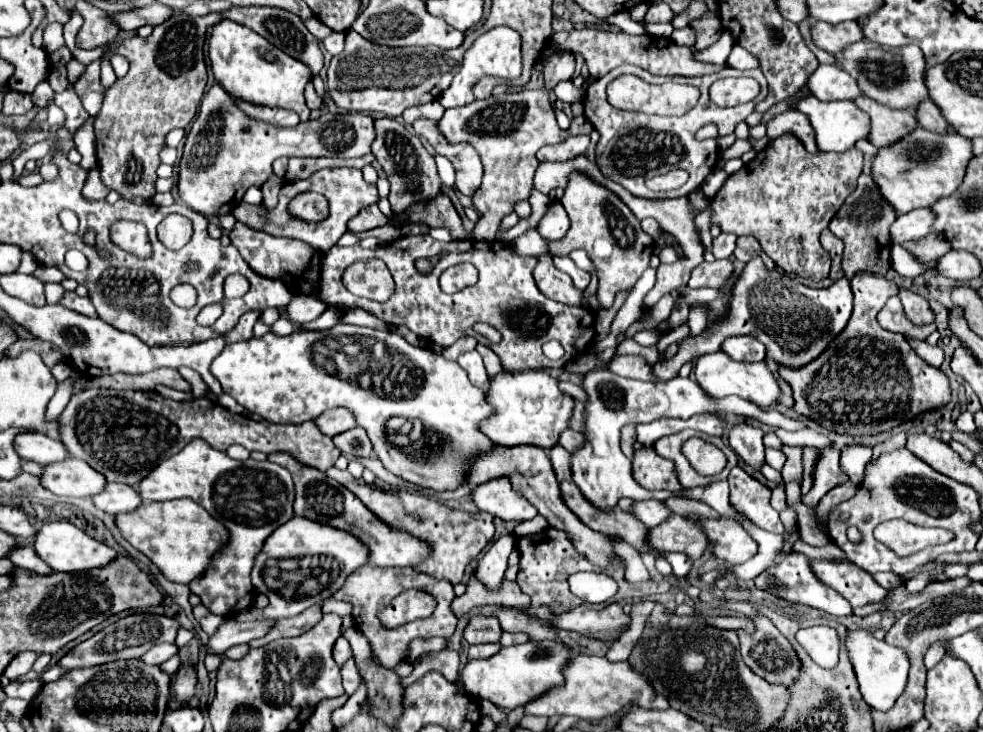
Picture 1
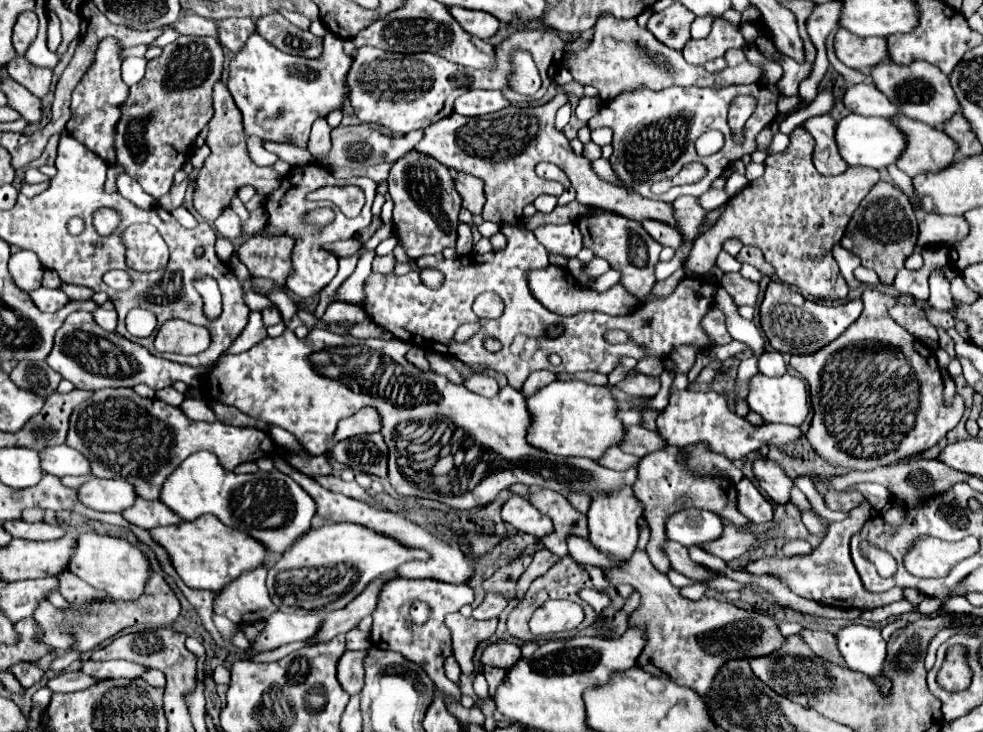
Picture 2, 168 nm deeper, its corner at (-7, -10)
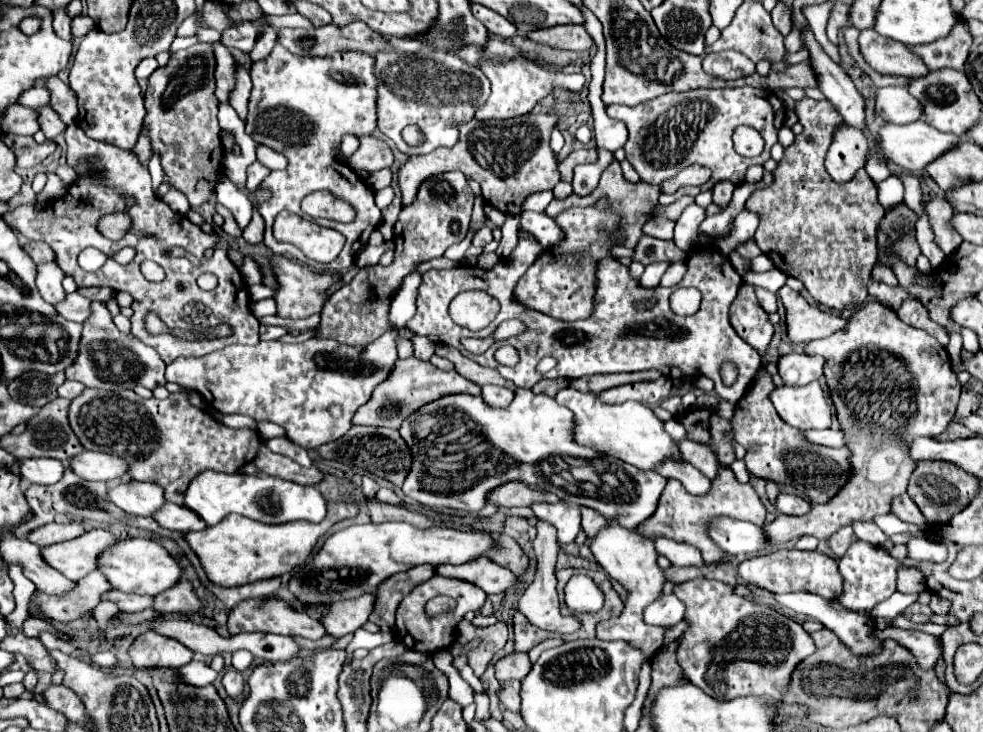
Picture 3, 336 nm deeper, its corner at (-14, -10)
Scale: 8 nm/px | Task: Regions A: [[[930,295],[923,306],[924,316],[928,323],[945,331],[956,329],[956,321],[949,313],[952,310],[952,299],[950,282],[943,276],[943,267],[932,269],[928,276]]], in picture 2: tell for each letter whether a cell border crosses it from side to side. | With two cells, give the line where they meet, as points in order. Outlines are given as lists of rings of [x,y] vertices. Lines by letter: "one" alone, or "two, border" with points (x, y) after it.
A: two, border (927, 301), (935, 308), (948, 312)

